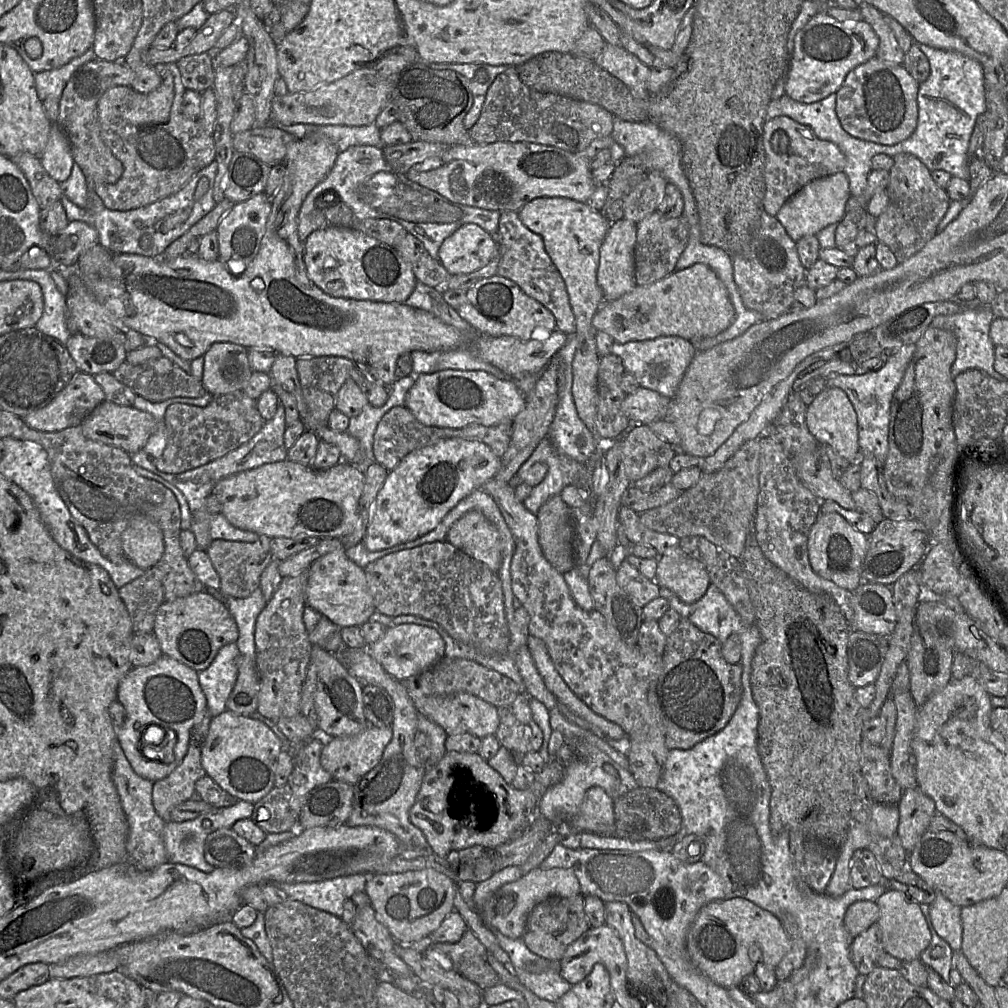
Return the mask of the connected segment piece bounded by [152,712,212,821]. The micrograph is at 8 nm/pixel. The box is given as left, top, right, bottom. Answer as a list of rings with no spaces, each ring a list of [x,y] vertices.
[[[209,712],[190,732],[187,752],[182,761],[165,778],[153,782],[152,802],[157,814],[170,820],[171,810],[195,795],[195,783],[206,776],[201,764],[201,751],[206,741],[211,720]]]

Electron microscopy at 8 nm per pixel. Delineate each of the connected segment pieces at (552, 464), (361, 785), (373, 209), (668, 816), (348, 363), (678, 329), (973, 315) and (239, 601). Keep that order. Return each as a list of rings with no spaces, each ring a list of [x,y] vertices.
[[[549,437],[538,444],[520,470],[528,470],[537,462],[545,463],[548,470],[542,482],[524,500],[525,507],[533,514],[537,514],[545,502],[559,495],[567,485],[586,482],[590,473],[588,467],[561,453]]]
[[[343,647],[335,654],[363,685],[369,684],[384,688],[394,702],[391,741],[385,747],[379,763],[354,785],[353,809],[347,824],[375,826],[391,832],[399,841],[399,856],[403,858],[415,859],[435,854],[423,832],[409,818],[410,808],[416,800],[426,771],[426,764],[419,758],[414,746],[419,712],[404,683],[385,671],[382,665],[373,658],[369,647]]]
[[[374,123],[359,127],[309,124],[273,125],[292,134],[296,139],[302,139],[310,135],[325,137],[332,141],[339,151],[335,164],[329,174],[310,191],[300,207],[298,212],[298,235],[302,242],[305,242],[307,237],[314,231],[328,226],[327,222],[329,220],[324,219],[325,216],[322,214],[322,210],[331,203],[337,203],[338,201],[343,202],[352,210],[354,219],[374,218],[397,222],[407,233],[417,238],[429,255],[436,260],[438,260],[438,251],[443,241],[465,224],[475,224],[494,236],[498,231],[501,212],[475,208],[451,201],[435,191],[412,182],[405,174],[393,170],[383,155],[384,145],[380,138],[381,130]]]
[[[637,787],[614,802],[615,835],[628,840],[659,840],[676,834],[682,823],[677,803],[657,788]]]
[[[336,356],[300,357],[296,360],[296,368],[302,388],[303,397],[307,405],[306,418],[303,423],[307,430],[316,432],[328,426],[328,418],[333,409],[337,394],[344,382],[351,378],[366,396],[369,404],[380,407],[388,399],[389,389],[376,380],[368,379],[353,361]]]
[[[696,263],[683,270],[648,285],[636,286],[616,300],[605,302],[593,318],[597,331],[607,333],[615,342],[627,343],[661,336],[679,336],[688,341],[713,337],[725,330],[734,320],[735,311],[728,291],[716,273],[703,263]]]
[[[976,298],[974,301],[959,301],[966,306],[961,311],[952,315],[936,316],[931,326],[952,332],[957,339],[956,359],[951,368],[953,379],[969,369],[980,369],[993,378],[1004,381],[1006,378],[994,369],[995,344],[990,338],[989,329],[995,316],[991,306],[981,305]]]
[[[257,588],[246,598],[227,598],[226,604],[238,627],[239,636],[236,645],[239,652],[255,663],[255,623],[266,605],[261,588]]]

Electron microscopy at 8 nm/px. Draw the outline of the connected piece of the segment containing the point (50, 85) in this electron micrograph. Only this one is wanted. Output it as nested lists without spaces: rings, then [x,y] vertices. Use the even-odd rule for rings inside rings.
[[[90,48],[81,56],[72,59],[69,63],[60,68],[34,73],[36,91],[40,101],[43,102],[45,99],[55,99],[59,102],[65,85],[72,74],[81,65],[95,60],[96,58],[94,50]]]

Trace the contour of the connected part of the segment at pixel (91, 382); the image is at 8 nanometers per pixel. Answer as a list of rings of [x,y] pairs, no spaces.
[[[79,372],[49,404],[21,419],[32,429],[56,432],[80,425],[104,401],[103,389],[93,375]]]

